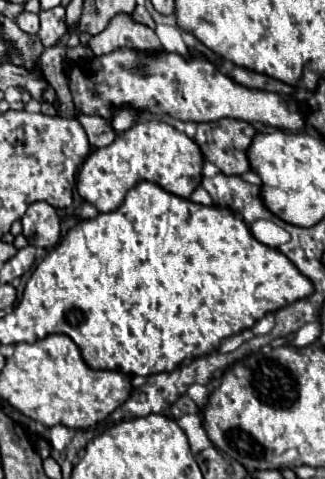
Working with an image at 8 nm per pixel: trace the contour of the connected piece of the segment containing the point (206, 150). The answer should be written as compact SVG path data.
M223 119L199 123L195 141L207 161L215 163L225 175L243 175L251 171L249 147L257 129L247 121Z

